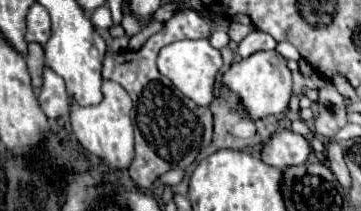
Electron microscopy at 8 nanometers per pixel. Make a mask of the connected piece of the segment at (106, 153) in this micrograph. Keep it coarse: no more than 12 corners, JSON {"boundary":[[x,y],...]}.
{"boundary":[[103,79],[103,101],[71,103],[85,151],[109,169],[135,157],[131,99]]}

